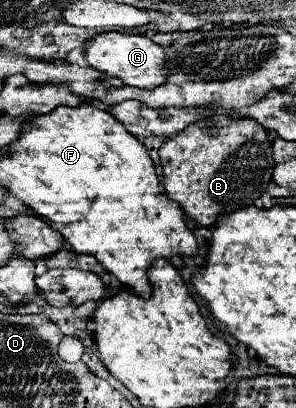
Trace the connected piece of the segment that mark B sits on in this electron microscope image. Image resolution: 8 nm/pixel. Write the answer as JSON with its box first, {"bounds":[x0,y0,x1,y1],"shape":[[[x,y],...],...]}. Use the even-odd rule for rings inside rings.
{"bounds":[159,117,275,227],"shape":[[[217,117],[205,123],[193,123],[183,133],[167,139],[159,149],[161,167],[163,167],[163,189],[165,193],[181,205],[181,209],[201,227],[213,227],[217,217],[227,215],[235,209],[243,209],[253,205],[271,183],[271,173],[275,167],[271,155],[271,143],[267,139],[267,131],[259,127],[255,121],[241,119],[233,121],[229,117]]]}

